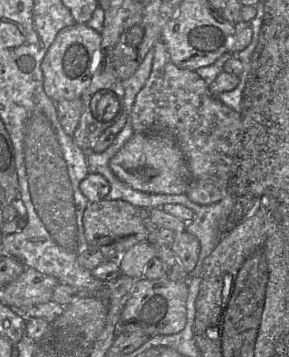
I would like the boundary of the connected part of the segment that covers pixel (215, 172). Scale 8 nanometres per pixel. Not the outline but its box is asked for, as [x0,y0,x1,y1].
[131,40,242,205]

